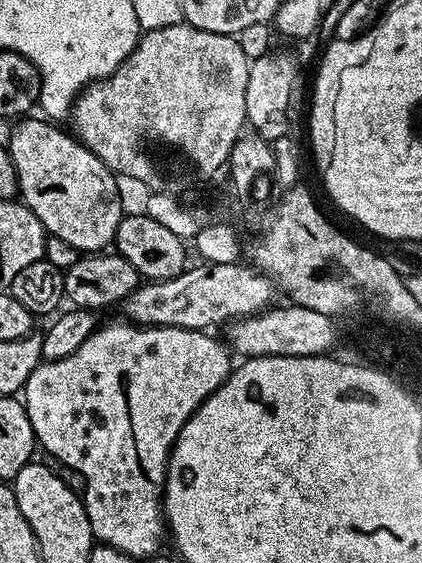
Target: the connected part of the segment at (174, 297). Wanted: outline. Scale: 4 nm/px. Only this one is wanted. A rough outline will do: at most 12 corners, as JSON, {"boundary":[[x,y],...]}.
{"boundary":[[189,265],[118,304],[129,323],[207,331],[273,305],[251,265]]}

